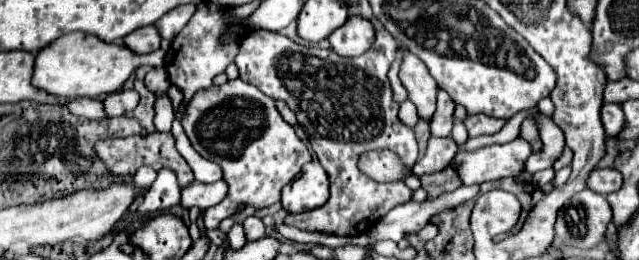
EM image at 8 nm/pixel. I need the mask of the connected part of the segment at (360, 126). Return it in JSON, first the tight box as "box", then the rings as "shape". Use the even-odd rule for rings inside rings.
{"box":[235,30,417,236],"shape":[[[253,30],[241,40],[241,50],[235,58],[239,78],[257,86],[273,100],[287,102],[297,122],[309,132],[311,148],[331,180],[331,198],[327,204],[309,212],[287,214],[287,226],[335,236],[359,236],[369,232],[391,208],[411,200],[411,190],[403,180],[379,184],[357,168],[363,152],[383,148],[393,150],[407,168],[417,160],[415,132],[399,120],[399,104],[393,100],[387,80],[387,70],[395,54],[397,42],[387,30],[379,30],[371,50],[357,58],[337,56],[331,48],[307,48],[279,32],[267,30]]]}

